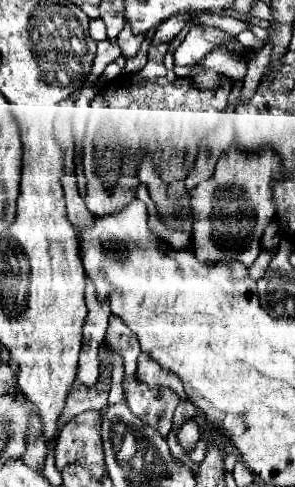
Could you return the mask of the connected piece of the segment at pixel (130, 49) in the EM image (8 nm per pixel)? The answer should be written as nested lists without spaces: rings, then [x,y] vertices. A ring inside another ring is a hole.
[[[125,22],[125,28],[119,32],[117,40],[119,40],[121,54],[123,54],[125,58],[133,58],[133,56],[139,52],[145,36],[143,36],[143,34],[137,34],[137,36],[135,36],[135,34],[131,32],[131,26]]]

